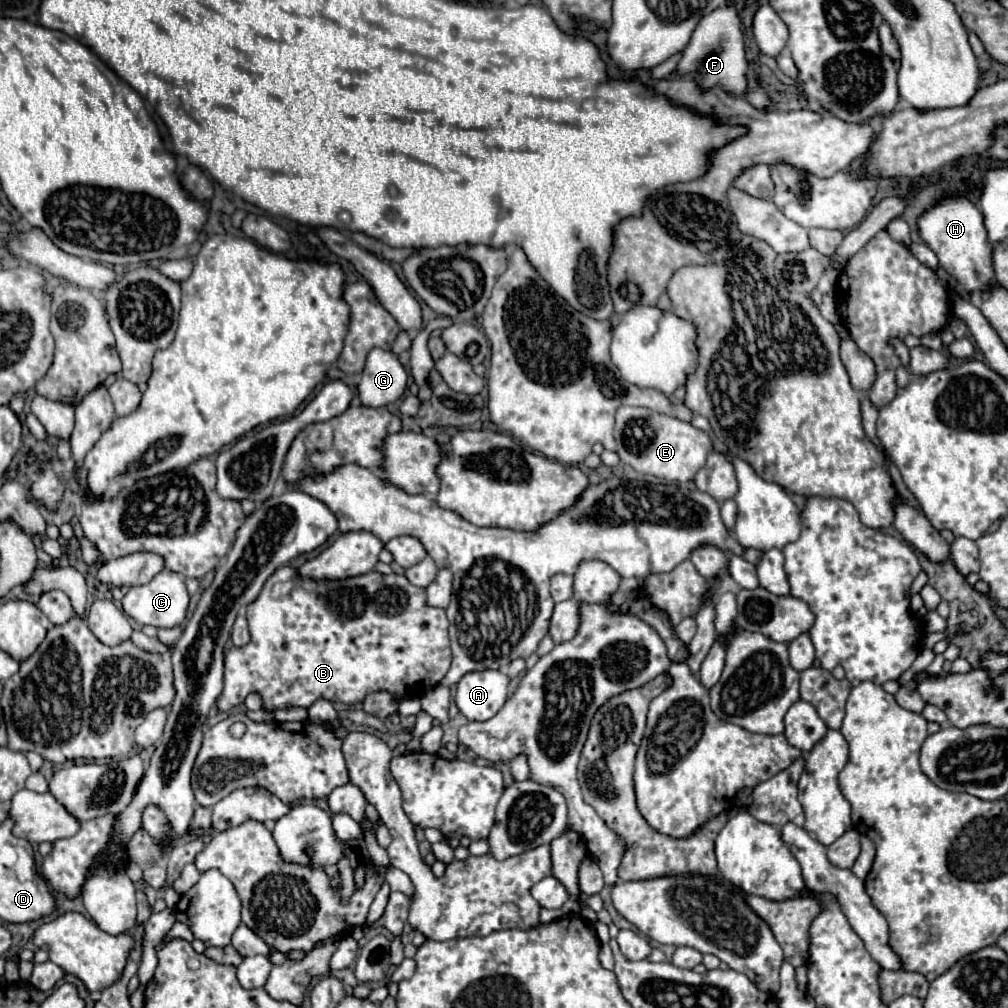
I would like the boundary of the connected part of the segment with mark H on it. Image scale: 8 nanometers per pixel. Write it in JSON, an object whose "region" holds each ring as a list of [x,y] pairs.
{"region":[[[943,197],[917,219],[919,237],[939,257],[939,265],[957,279],[963,291],[983,291],[995,281],[991,267],[991,245],[979,207],[967,197]]]}

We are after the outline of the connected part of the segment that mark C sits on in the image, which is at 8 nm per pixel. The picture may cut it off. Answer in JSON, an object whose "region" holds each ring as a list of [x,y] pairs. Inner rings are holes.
{"region":[[[163,569],[159,575],[153,577],[153,581],[145,585],[131,587],[129,593],[121,601],[123,611],[133,617],[139,625],[153,625],[153,627],[175,627],[181,625],[187,613],[189,595],[185,589],[185,577],[179,573],[171,573],[169,569]]]}

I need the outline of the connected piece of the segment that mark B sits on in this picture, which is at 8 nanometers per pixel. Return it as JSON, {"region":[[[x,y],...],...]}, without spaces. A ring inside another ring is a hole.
{"region":[[[285,565],[285,567],[279,567],[267,579],[267,585],[263,587],[263,593],[259,595],[259,599],[247,607],[247,621],[249,621],[251,641],[243,647],[225,647],[225,687],[223,687],[223,693],[217,699],[217,711],[229,711],[229,709],[241,705],[245,701],[245,697],[253,691],[261,695],[263,709],[267,709],[267,711],[289,709],[289,707],[307,709],[319,697],[323,697],[327,701],[339,701],[339,703],[345,703],[345,705],[355,705],[355,703],[361,703],[367,697],[367,693],[375,693],[375,691],[389,691],[395,699],[405,699],[407,693],[411,693],[411,691],[419,693],[419,691],[429,691],[429,689],[437,687],[441,683],[441,679],[447,675],[449,665],[451,665],[451,649],[449,649],[449,635],[447,635],[449,621],[445,617],[445,611],[429,607],[425,603],[425,589],[411,585],[405,575],[397,575],[397,573],[381,575],[377,571],[371,571],[371,573],[347,577],[347,579],[341,579],[341,581],[327,581],[327,579],[301,577],[295,567]]]}

